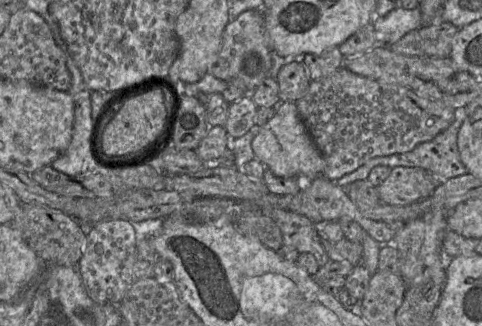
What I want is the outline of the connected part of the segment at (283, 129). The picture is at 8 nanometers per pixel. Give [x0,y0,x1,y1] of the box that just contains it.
[252,101,325,180]

